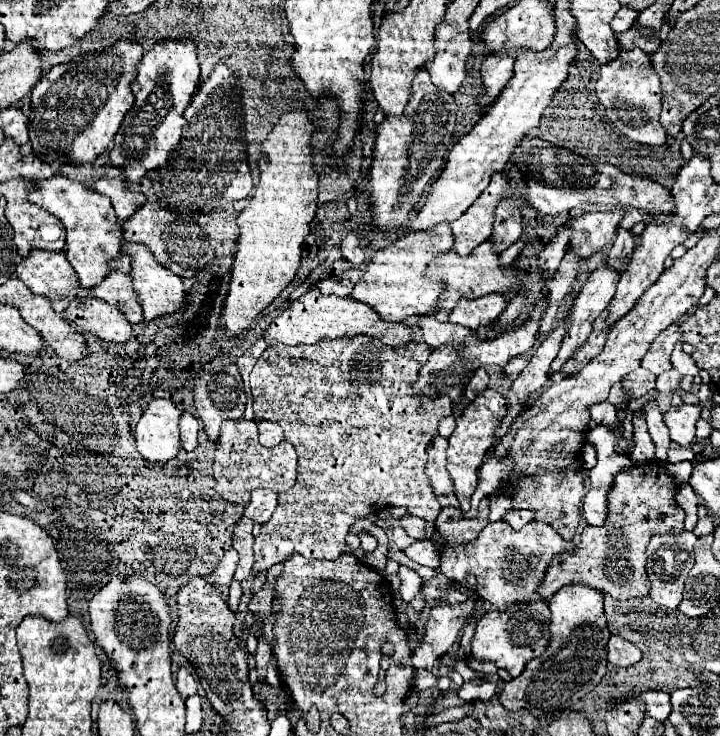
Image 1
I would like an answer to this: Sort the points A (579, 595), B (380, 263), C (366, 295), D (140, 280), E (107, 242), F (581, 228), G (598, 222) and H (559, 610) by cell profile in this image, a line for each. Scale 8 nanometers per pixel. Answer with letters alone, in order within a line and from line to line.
A H
B C
D
E
F G

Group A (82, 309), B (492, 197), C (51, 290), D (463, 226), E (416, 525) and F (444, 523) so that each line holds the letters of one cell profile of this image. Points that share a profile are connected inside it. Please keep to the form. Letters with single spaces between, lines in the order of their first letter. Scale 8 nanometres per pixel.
A
B D
C
E
F

